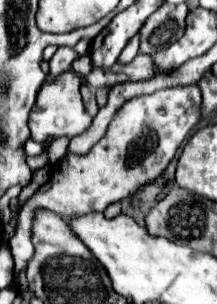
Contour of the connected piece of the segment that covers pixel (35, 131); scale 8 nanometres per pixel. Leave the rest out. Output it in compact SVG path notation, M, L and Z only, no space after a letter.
M62 72L54 80L44 80L42 88L38 90L36 104L30 110L30 120L28 120L28 128L30 128L32 138L36 142L44 144L44 140L48 136L52 136L52 138L58 138L58 136L74 138L90 126L92 118L84 110L82 96L80 96L80 84L82 84L80 76L76 76L72 72Z

